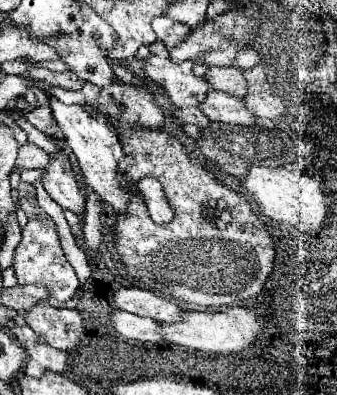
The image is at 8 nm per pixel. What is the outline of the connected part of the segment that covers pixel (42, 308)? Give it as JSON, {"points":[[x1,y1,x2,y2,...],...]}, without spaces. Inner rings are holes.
{"points":[[39,300,25,320,47,344,59,350,75,350,81,344,83,316,75,308,55,308,47,300]]}

